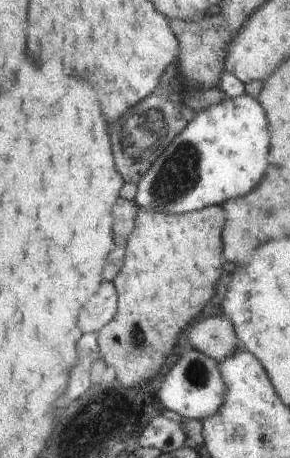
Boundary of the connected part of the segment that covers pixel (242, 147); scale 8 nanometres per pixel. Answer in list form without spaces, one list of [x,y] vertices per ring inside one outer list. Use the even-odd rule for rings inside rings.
[[[248,94],[228,98],[218,105],[198,111],[184,131],[144,172],[137,185],[134,201],[140,207],[186,213],[206,205],[220,205],[226,199],[250,193],[266,171],[266,151],[270,145],[266,113],[260,102]]]

